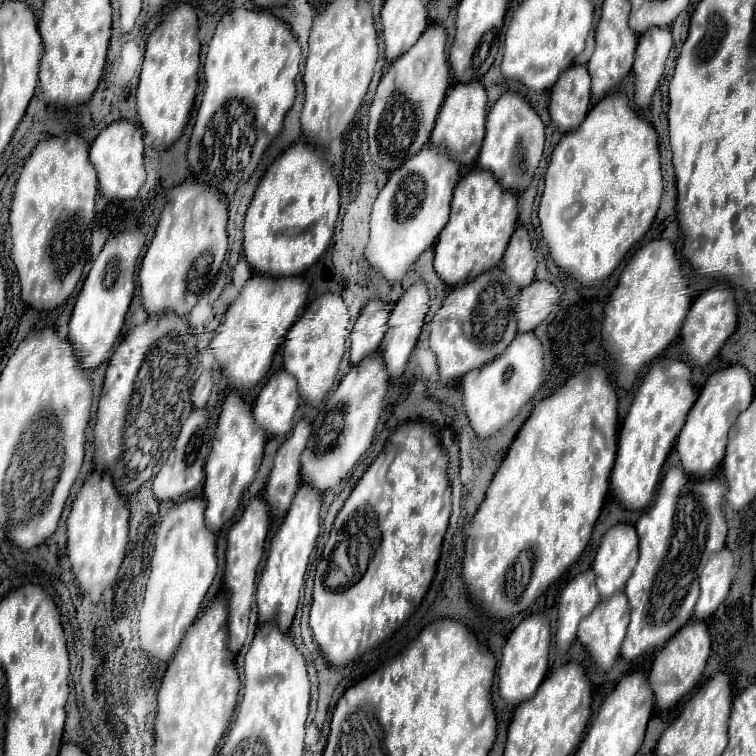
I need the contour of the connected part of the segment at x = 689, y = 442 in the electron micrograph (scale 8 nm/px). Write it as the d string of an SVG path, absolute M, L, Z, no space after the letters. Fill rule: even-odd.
M737 363L737 365L719 369L713 375L709 375L707 383L699 391L695 405L691 407L687 415L687 421L675 445L681 465L687 473L705 475L723 461L729 427L735 423L737 415L749 407L751 399L753 399L753 383L751 383L749 371L743 365Z

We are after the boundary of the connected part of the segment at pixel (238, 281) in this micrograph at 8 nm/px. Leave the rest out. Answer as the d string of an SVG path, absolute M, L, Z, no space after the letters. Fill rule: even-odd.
M241 257L239 263L237 263L235 269L233 269L233 285L235 285L237 289L241 289L241 285L243 285L249 277L251 277L251 267L249 267L249 263Z

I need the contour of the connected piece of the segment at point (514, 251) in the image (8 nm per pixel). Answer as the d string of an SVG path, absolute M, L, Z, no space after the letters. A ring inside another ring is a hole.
M517 227L517 231L513 233L503 255L503 267L517 287L525 287L535 279L537 259L525 227Z

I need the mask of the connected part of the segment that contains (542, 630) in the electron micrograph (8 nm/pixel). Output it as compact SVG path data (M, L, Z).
M533 613L529 617L525 617L509 635L505 647L503 647L503 655L501 655L501 663L497 667L497 675L499 675L499 695L517 705L521 701L531 699L541 681L547 675L547 655L549 655L549 645L551 645L551 627L549 627L549 617L545 613Z

